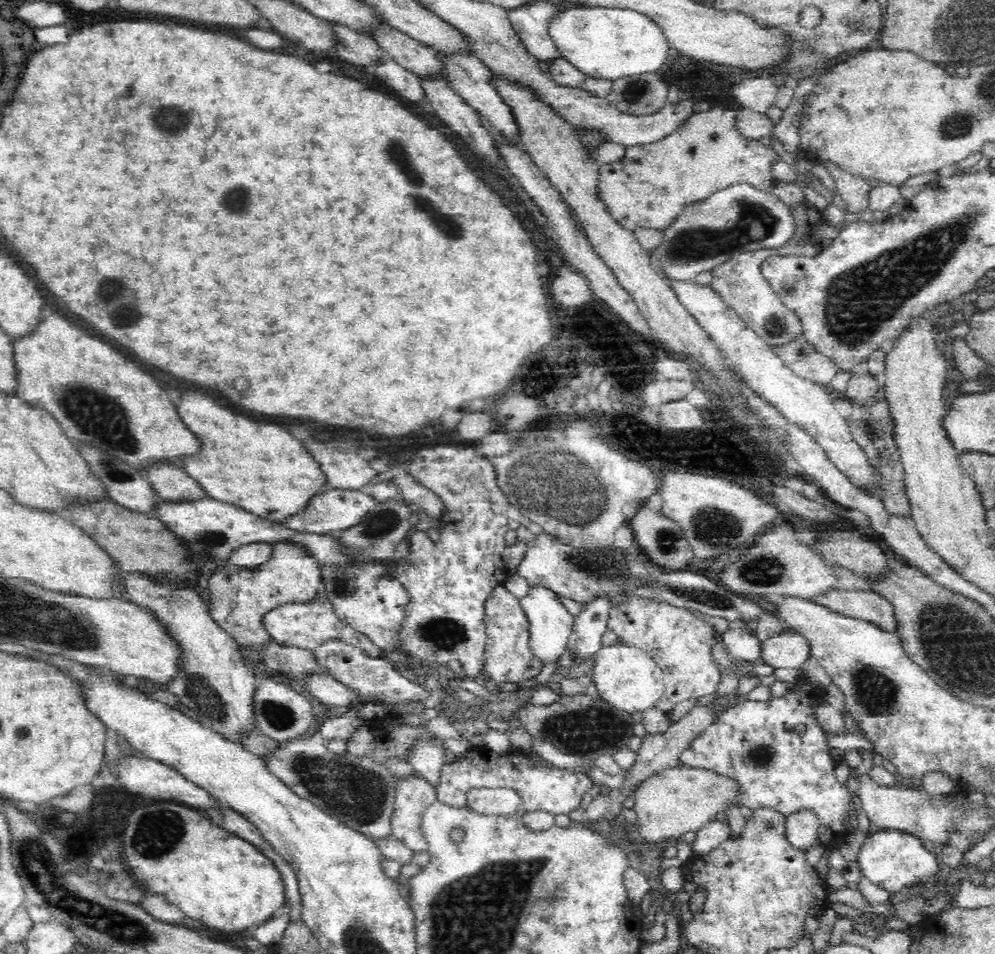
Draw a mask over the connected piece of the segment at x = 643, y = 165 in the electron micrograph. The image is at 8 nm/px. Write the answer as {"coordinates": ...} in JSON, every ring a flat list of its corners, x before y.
{"coordinates":[[722,107,700,111,662,140,628,146,618,162,598,165,596,191,607,213,626,230,641,227,662,231,686,203,702,200,732,184,748,182,771,191,776,181,770,163,782,157,769,145,740,136,734,114]]}

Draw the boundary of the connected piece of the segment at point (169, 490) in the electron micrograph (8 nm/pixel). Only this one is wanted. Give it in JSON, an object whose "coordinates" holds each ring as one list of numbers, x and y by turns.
{"coordinates":[[156,464,143,473,163,500,170,500,172,503,193,503,209,498,200,483,188,475,180,465]]}

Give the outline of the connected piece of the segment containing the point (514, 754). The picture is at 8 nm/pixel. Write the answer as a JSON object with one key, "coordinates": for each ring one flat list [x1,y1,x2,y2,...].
{"coordinates":[[472,747,468,756,464,756,458,764,442,768,437,799,444,804,464,808,467,806,465,792,469,788,511,788,521,796,522,807,528,812,543,810,552,814,569,814,582,801,582,797,591,787,591,780,581,772,569,772,556,768,552,764,537,766,526,753,512,748,502,755,481,747]]}

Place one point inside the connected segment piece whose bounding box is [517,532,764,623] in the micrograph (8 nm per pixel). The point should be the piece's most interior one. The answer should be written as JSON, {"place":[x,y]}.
{"place":[583,574]}

